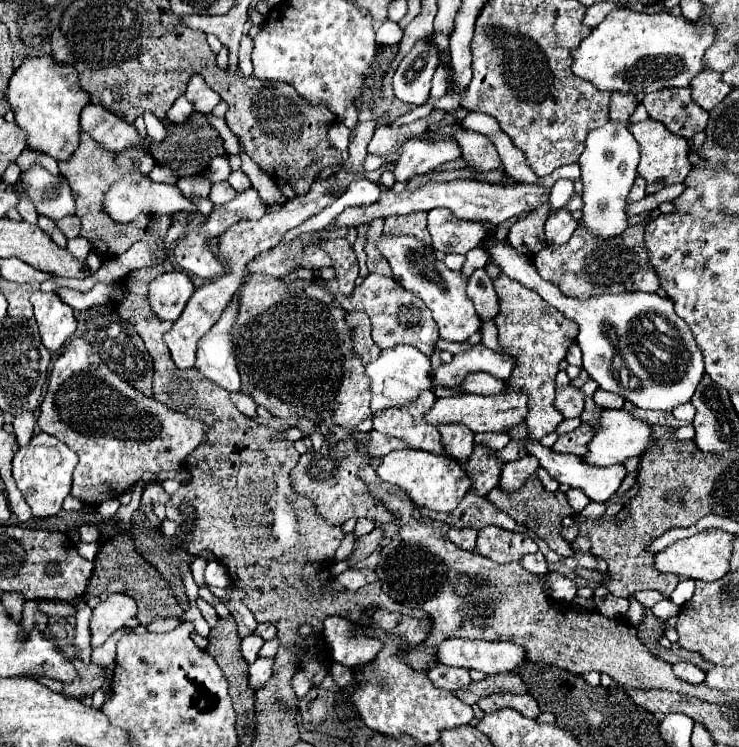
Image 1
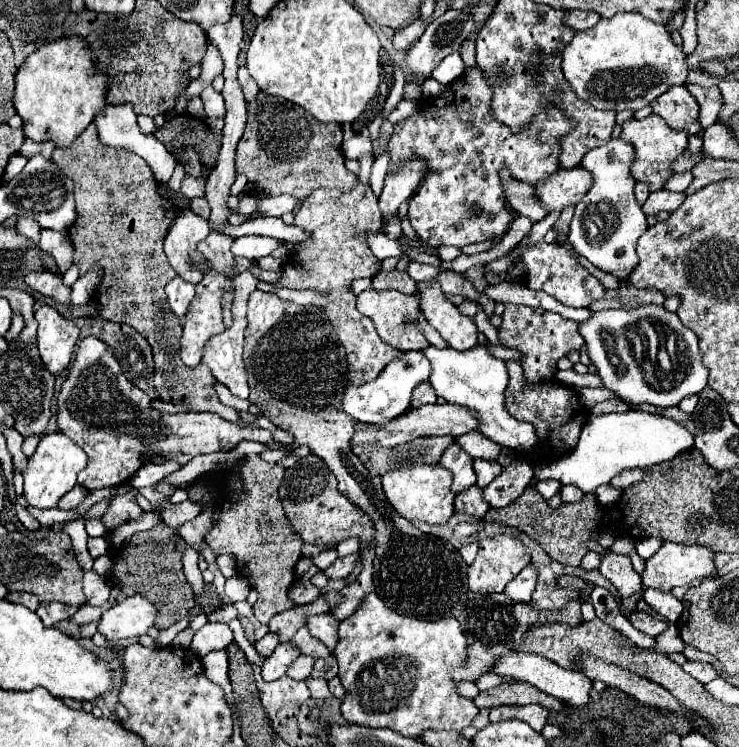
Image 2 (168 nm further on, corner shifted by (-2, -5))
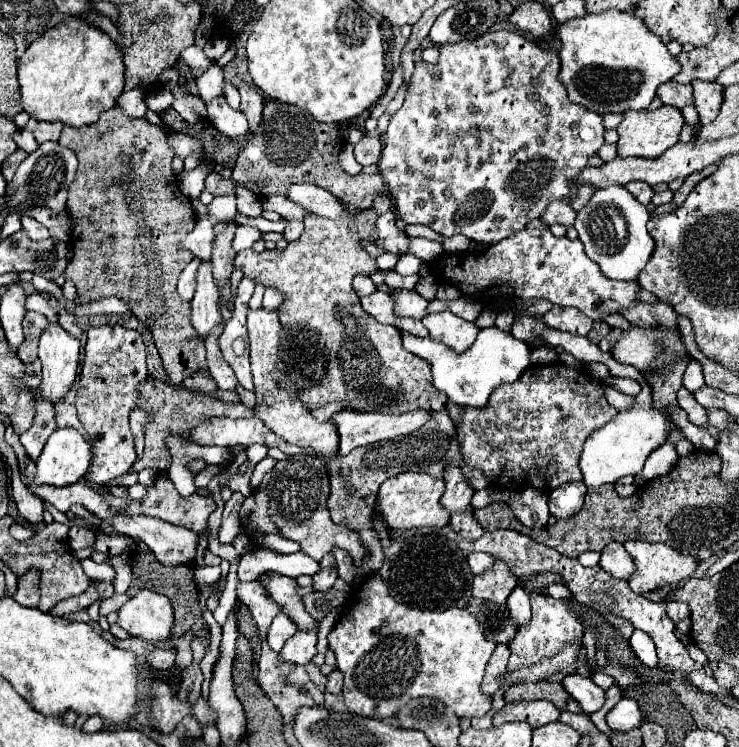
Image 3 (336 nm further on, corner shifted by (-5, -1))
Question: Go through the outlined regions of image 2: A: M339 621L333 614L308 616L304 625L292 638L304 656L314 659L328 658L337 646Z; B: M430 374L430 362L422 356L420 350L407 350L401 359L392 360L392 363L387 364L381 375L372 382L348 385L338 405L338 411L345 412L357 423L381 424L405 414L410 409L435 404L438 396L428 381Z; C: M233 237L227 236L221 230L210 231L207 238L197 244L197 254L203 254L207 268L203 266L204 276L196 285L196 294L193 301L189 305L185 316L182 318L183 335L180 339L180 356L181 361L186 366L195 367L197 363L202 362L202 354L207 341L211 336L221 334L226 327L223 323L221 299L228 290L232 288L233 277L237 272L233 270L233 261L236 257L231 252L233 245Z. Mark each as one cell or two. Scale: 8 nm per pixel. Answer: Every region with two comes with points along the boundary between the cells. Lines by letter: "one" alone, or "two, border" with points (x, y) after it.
A: two, border (304, 624), (308, 631), (331, 651)
B: two, border (427, 381), (422, 380), (412, 390), (410, 408)
C: one

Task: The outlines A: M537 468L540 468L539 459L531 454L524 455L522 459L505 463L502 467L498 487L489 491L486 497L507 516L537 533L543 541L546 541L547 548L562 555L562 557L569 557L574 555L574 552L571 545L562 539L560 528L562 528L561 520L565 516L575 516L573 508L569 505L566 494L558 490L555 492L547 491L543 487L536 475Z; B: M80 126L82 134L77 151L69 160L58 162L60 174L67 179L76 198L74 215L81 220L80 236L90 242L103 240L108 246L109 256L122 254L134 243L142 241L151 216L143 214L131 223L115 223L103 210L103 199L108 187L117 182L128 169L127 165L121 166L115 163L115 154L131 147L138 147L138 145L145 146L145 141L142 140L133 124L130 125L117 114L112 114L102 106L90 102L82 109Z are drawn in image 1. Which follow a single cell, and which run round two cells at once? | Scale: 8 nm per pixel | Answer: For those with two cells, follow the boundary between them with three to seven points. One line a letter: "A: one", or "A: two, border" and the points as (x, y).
A: two, border (535, 474), (532, 474), (519, 488), (512, 491), (504, 490), (498, 485)
B: two, border (82, 132), (85, 131), (102, 146), (115, 153)

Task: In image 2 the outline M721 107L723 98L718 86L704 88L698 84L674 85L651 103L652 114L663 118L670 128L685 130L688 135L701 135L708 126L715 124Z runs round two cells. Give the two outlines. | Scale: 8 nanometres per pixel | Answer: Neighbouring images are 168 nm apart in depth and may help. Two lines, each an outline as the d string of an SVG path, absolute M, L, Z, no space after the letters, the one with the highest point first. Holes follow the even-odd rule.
M689 84L687 88L699 105L698 119L699 124L702 126L702 131L704 131L708 126L718 121L719 112L723 107L722 94L718 86L704 88L698 84Z
M687 85L670 87L651 103L652 114L663 118L670 128L685 130L687 134L701 135L699 105Z

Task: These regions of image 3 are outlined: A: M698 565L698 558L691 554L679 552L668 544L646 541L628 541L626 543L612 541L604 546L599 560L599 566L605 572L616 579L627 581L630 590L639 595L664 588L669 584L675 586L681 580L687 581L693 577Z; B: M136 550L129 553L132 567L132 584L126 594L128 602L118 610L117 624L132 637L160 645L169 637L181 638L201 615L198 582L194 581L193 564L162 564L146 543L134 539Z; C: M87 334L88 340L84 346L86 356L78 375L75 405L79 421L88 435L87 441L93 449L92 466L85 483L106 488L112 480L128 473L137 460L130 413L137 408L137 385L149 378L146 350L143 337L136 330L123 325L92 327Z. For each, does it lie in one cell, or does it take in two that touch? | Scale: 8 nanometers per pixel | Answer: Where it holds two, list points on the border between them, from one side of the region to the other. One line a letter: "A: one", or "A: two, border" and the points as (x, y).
A: two, border (623, 543), (623, 547), (634, 563), (634, 571), (627, 581)
B: two, border (129, 597), (142, 588), (162, 593), (172, 608), (172, 635)
C: one

